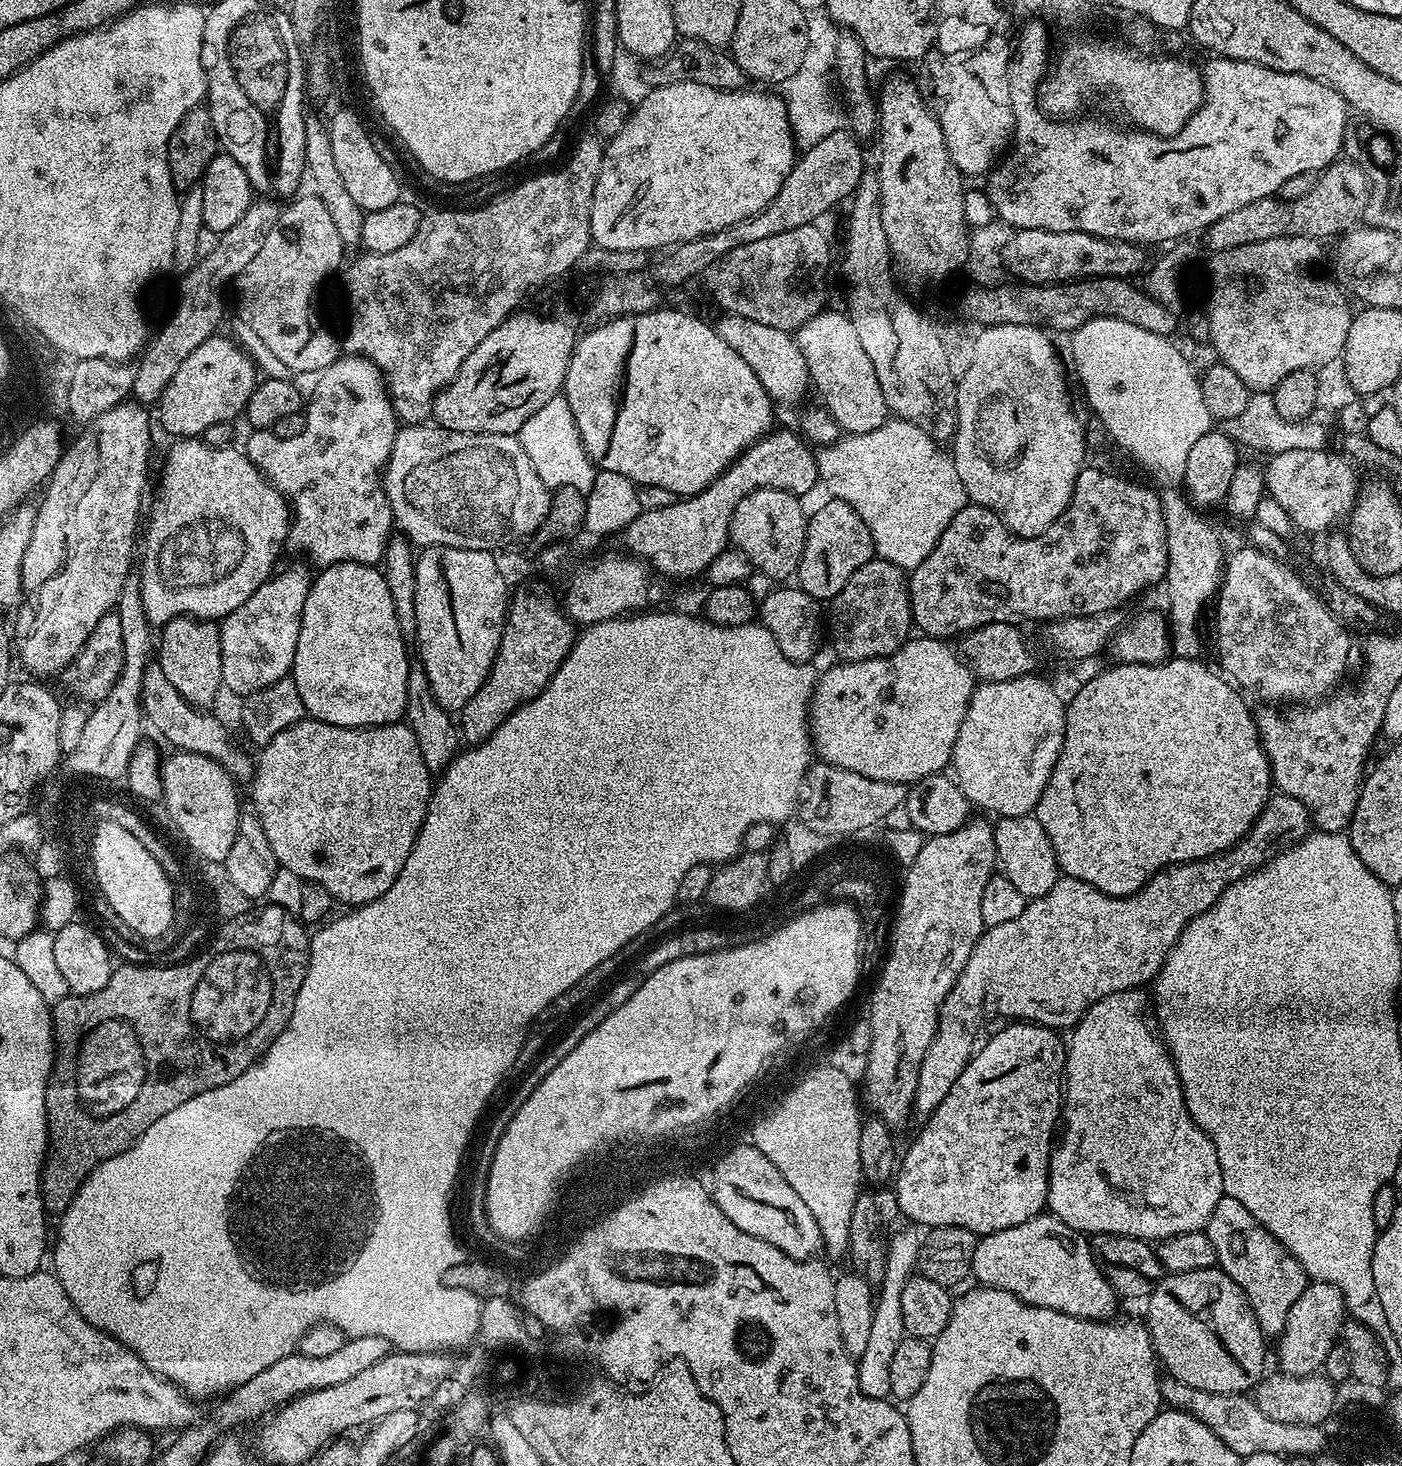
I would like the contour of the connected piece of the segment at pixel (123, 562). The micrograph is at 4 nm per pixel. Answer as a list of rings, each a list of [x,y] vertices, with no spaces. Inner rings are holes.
[[[121,402],[102,413],[97,420],[92,421],[91,430],[84,430],[76,441],[69,443],[65,447],[64,453],[60,455],[58,466],[54,466],[52,475],[46,481],[46,487],[43,489],[44,497],[36,508],[36,521],[34,522],[34,534],[30,534],[30,546],[26,546],[26,554],[22,558],[22,574],[20,575],[20,591],[26,594],[22,603],[19,605],[16,616],[16,636],[14,632],[14,652],[20,660],[33,672],[33,677],[44,678],[40,676],[56,676],[64,667],[71,665],[76,656],[82,650],[86,638],[94,634],[94,626],[102,622],[104,615],[113,611],[119,605],[120,596],[124,592],[124,585],[129,583],[130,576],[128,571],[133,571],[134,556],[132,560],[132,547],[138,544],[138,529],[142,524],[142,512],[140,516],[140,503],[144,500],[144,487],[148,484],[148,455],[152,452],[152,424],[148,421],[147,407],[141,406],[135,402]]]

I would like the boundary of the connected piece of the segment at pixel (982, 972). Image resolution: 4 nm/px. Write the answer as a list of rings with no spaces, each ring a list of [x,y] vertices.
[[[1277,791],[1275,794],[1269,795],[1268,801],[1264,803],[1264,809],[1258,814],[1256,821],[1252,823],[1251,830],[1233,848],[1227,848],[1224,852],[1219,852],[1217,856],[1202,858],[1201,860],[1191,860],[1185,864],[1170,864],[1162,871],[1155,872],[1140,887],[1139,892],[1135,892],[1129,896],[1107,896],[1106,894],[1102,894],[1102,890],[1098,890],[1078,878],[1064,876],[1050,887],[1048,894],[1044,894],[1042,897],[1036,899],[1029,899],[1025,909],[1022,910],[1022,914],[1018,915],[1018,918],[1014,918],[1010,922],[1003,922],[1001,925],[994,926],[993,928],[985,927],[984,933],[978,938],[974,950],[962,970],[962,974],[956,979],[956,985],[950,990],[950,994],[944,999],[940,1007],[940,1021],[936,1027],[936,1033],[930,1042],[930,1050],[926,1050],[926,1058],[922,1058],[922,1070],[918,1070],[918,1090],[916,1091],[916,1103],[914,1105],[915,1115],[917,1117],[920,1116],[920,1118],[928,1117],[940,1105],[942,1098],[946,1098],[946,1094],[950,1094],[950,1086],[954,1086],[954,1082],[958,1082],[958,1074],[962,1074],[962,1070],[966,1067],[968,1061],[972,1059],[972,1053],[978,1044],[976,1035],[979,1034],[984,1020],[990,1019],[991,1016],[1008,1016],[1004,1018],[1011,1018],[1016,1022],[1040,1024],[1044,1028],[1051,1028],[1053,1030],[1061,1030],[1060,1028],[1071,1030],[1084,1017],[1086,1010],[1090,1010],[1090,1006],[1094,1006],[1094,1002],[1098,1002],[1110,994],[1118,994],[1122,990],[1144,988],[1151,985],[1160,973],[1160,968],[1164,965],[1164,959],[1166,959],[1172,947],[1178,942],[1182,930],[1186,930],[1186,926],[1194,918],[1198,918],[1198,914],[1210,910],[1210,906],[1214,906],[1214,902],[1218,902],[1218,898],[1224,893],[1224,889],[1229,888],[1234,882],[1238,882],[1243,876],[1248,875],[1249,872],[1256,871],[1268,860],[1271,860],[1277,852],[1287,848],[1289,844],[1295,844],[1296,841],[1303,840],[1305,836],[1309,835],[1309,832],[1310,813],[1308,809],[1302,806],[1302,802],[1298,802],[1298,798],[1290,798],[1285,792]]]

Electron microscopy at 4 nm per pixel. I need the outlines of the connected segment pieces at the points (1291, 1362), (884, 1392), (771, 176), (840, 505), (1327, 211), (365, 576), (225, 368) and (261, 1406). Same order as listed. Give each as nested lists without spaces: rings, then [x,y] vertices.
[[[1309,1282],[1302,1290],[1298,1302],[1290,1306],[1290,1314],[1286,1314],[1286,1326],[1278,1337],[1280,1345],[1276,1348],[1276,1356],[1280,1359],[1279,1371],[1291,1376],[1310,1376],[1319,1373],[1326,1362],[1326,1354],[1330,1354],[1332,1347],[1341,1339],[1345,1319],[1346,1309],[1340,1291],[1326,1282]]]
[[[917,1229],[896,1231],[889,1237],[887,1246],[886,1270],[883,1272],[883,1282],[878,1286],[874,1302],[873,1325],[870,1326],[869,1341],[857,1359],[859,1390],[867,1397],[887,1399],[890,1390],[890,1365],[894,1358],[895,1348],[906,1335],[905,1322],[902,1320],[902,1291],[906,1282],[915,1275],[920,1260],[921,1235]]]
[[[674,82],[673,84],[661,84],[648,90],[644,96],[644,101],[640,105],[633,107],[628,114],[626,126],[622,126],[622,130],[618,130],[618,134],[611,137],[607,141],[604,149],[604,157],[602,158],[602,170],[598,170],[598,182],[594,186],[594,202],[590,206],[590,230],[592,231],[592,244],[595,247],[605,248],[608,252],[648,252],[651,248],[664,248],[660,250],[668,250],[678,244],[684,244],[687,240],[694,238],[702,238],[711,232],[722,232],[726,226],[734,226],[734,222],[742,222],[744,218],[750,218],[754,214],[761,212],[763,208],[774,198],[774,194],[778,194],[778,190],[782,190],[782,186],[786,182],[786,178],[790,174],[790,170],[794,167],[798,159],[798,145],[792,135],[792,124],[788,120],[787,106],[779,95],[771,96],[771,91],[760,90],[764,92],[748,92],[749,90],[737,90],[735,92],[727,92],[726,90],[718,90],[714,86],[702,86],[698,82]]]
[[[828,498],[828,501],[816,513],[811,513],[808,516],[806,546],[802,550],[800,564],[796,567],[795,579],[798,581],[799,588],[812,596],[815,601],[831,602],[839,591],[846,586],[846,582],[853,577],[854,572],[873,560],[875,556],[874,538],[870,538],[870,530],[866,526],[866,522],[862,522],[860,515],[846,502]]]
[[[1337,158],[1317,175],[1310,194],[1302,194],[1302,198],[1293,200],[1267,196],[1258,202],[1250,202],[1250,206],[1242,206],[1242,210],[1222,214],[1218,222],[1206,229],[1202,240],[1207,247],[1208,244],[1212,247],[1213,253],[1217,253],[1234,250],[1238,246],[1250,246],[1254,242],[1266,242],[1270,238],[1308,236],[1311,240],[1320,240],[1324,236],[1339,237],[1351,232],[1365,219],[1373,199],[1371,196],[1367,174],[1351,159]]]
[[[338,562],[321,567],[315,573],[306,595],[305,606],[302,607],[301,630],[298,631],[298,644],[294,653],[294,662],[290,678],[294,686],[298,686],[298,694],[302,698],[305,713],[311,719],[321,720],[343,728],[377,728],[380,724],[399,724],[406,716],[406,678],[410,667],[408,648],[404,632],[398,626],[398,614],[394,610],[394,598],[390,598],[390,590],[386,586],[386,578],[379,567],[358,562]]]
[[[223,334],[211,336],[202,342],[178,366],[174,376],[160,395],[160,424],[172,438],[203,437],[206,426],[214,422],[232,422],[243,413],[248,399],[258,383],[252,360],[232,340]]]
[[[353,1336],[345,1339],[343,1346],[334,1350],[334,1354],[322,1354],[322,1358],[303,1354],[278,1358],[278,1362],[254,1374],[254,1378],[231,1389],[224,1398],[226,1400],[217,1408],[216,1416],[220,1419],[221,1426],[228,1428],[224,1430],[236,1430],[239,1424],[244,1424],[247,1420],[259,1421],[305,1392],[322,1390],[326,1386],[338,1386],[338,1382],[346,1382],[357,1374],[362,1374],[362,1370],[374,1366],[374,1362],[386,1358],[389,1351],[390,1345],[384,1336]]]

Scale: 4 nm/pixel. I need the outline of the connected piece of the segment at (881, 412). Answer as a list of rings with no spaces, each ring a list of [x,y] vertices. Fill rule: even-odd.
[[[847,311],[819,312],[796,329],[794,335],[798,350],[802,350],[802,358],[806,358],[809,381],[814,385],[814,392],[820,395],[819,403],[827,408],[841,433],[857,436],[878,430],[878,426],[889,419],[890,413],[882,398],[882,386],[878,386],[878,374],[874,374],[874,366]]]

